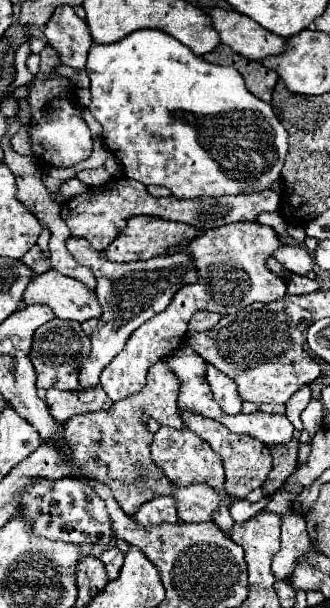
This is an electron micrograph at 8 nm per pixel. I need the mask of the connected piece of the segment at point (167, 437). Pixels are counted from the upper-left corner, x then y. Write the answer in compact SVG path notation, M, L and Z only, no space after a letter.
M160 427L152 441L152 459L154 459L154 463L162 465L164 475L178 487L206 483L206 485L218 489L218 493L226 493L224 491L224 467L222 467L220 457L210 449L210 445L206 441L202 441L196 433L192 433L186 427L182 427L182 429Z

